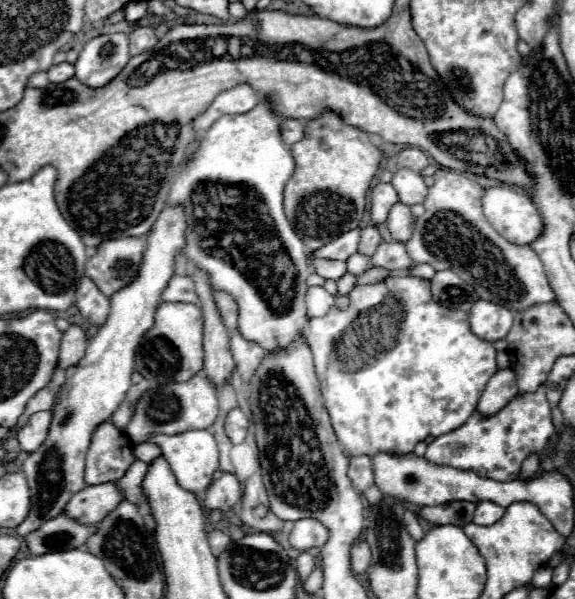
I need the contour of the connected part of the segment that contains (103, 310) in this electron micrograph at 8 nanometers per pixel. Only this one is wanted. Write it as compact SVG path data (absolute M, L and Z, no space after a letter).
M90 277L80 279L78 291L76 291L76 307L80 309L82 317L92 325L102 327L102 323L106 323L108 297L102 295L102 291L98 291L98 287Z

